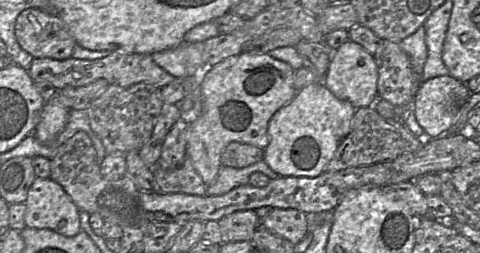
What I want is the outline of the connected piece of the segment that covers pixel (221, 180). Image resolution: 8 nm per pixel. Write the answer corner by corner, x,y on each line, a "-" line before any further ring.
264,159
244,168
222,166
214,183
207,186
207,195
224,194
238,186
249,184
249,177
255,172
261,172
270,179
279,177

